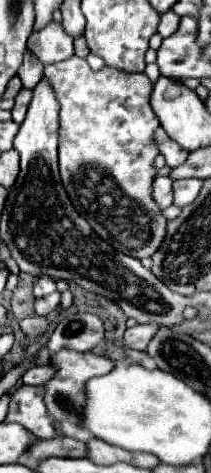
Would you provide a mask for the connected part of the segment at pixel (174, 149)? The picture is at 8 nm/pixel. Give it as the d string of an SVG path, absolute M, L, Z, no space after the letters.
M159 128L159 130L155 132L155 142L157 142L157 146L159 146L159 152L165 156L167 166L171 166L171 168L181 166L181 164L187 160L187 156L189 156L187 150L183 150L177 142L169 140L169 136L165 134L163 128Z

